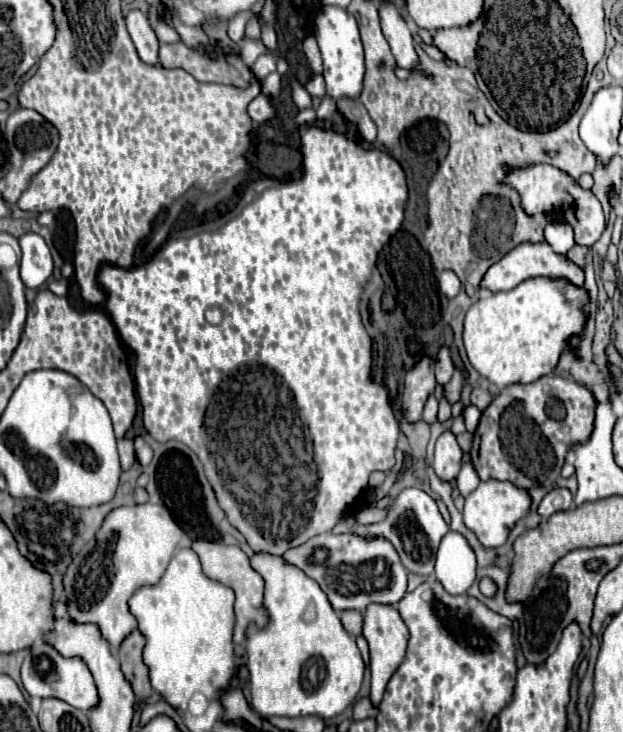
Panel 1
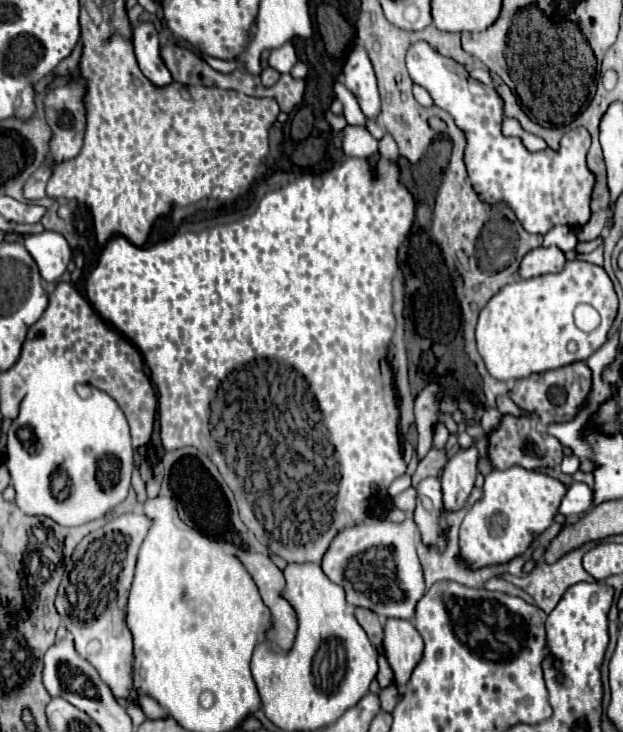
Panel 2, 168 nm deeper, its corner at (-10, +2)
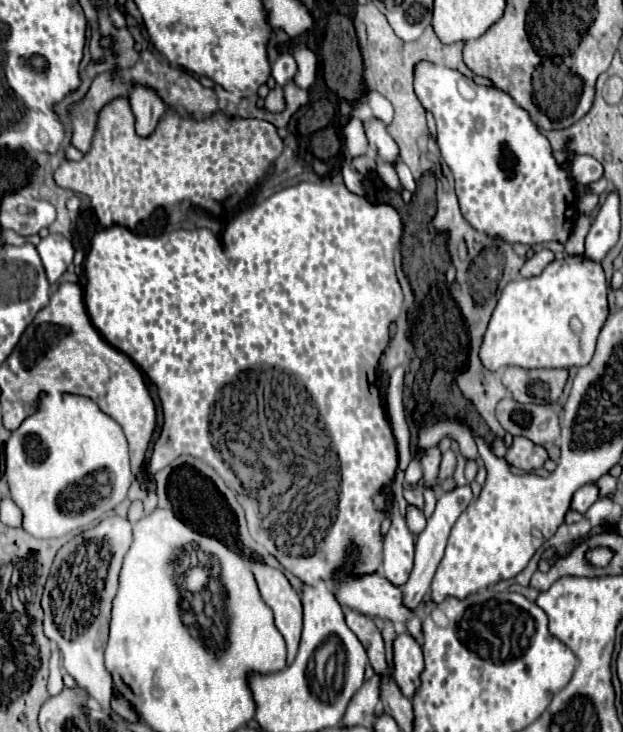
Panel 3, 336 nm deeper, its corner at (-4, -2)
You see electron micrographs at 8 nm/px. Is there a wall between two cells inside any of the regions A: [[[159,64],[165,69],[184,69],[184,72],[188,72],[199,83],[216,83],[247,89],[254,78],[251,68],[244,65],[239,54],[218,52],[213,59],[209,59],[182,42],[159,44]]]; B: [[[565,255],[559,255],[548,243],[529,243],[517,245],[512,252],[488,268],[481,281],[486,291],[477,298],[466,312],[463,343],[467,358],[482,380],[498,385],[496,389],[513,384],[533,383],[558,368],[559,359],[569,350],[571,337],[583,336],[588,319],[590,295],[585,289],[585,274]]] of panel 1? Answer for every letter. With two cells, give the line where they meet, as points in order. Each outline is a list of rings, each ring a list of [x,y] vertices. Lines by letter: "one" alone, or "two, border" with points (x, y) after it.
A: one
B: two, border (582, 286), (574, 284), (567, 278), (534, 276), (522, 280), (507, 290), (486, 292)

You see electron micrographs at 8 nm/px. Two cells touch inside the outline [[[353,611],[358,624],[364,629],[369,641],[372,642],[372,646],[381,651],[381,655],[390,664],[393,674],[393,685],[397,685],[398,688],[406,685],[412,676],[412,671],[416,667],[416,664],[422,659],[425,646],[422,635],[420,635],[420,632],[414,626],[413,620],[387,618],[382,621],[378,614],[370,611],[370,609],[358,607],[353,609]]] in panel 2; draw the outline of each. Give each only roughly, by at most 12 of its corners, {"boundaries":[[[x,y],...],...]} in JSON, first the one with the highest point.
{"boundaries":[[[353,611],[372,646],[381,651],[384,621],[374,611]],[[387,618],[381,655],[403,687],[425,643],[412,619]]]}

